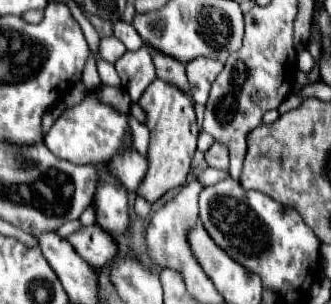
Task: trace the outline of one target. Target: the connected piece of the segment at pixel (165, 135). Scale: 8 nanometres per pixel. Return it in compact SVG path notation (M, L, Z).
M154 79L150 87L140 97L138 105L148 115L148 129L150 129L150 147L148 147L148 173L144 177L144 183L140 185L138 195L154 203L160 199L166 191L182 187L182 183L188 177L190 163L196 151L196 139L198 139L198 127L196 127L196 115L194 115L194 101L180 89L176 89L170 83L164 83L160 79Z

